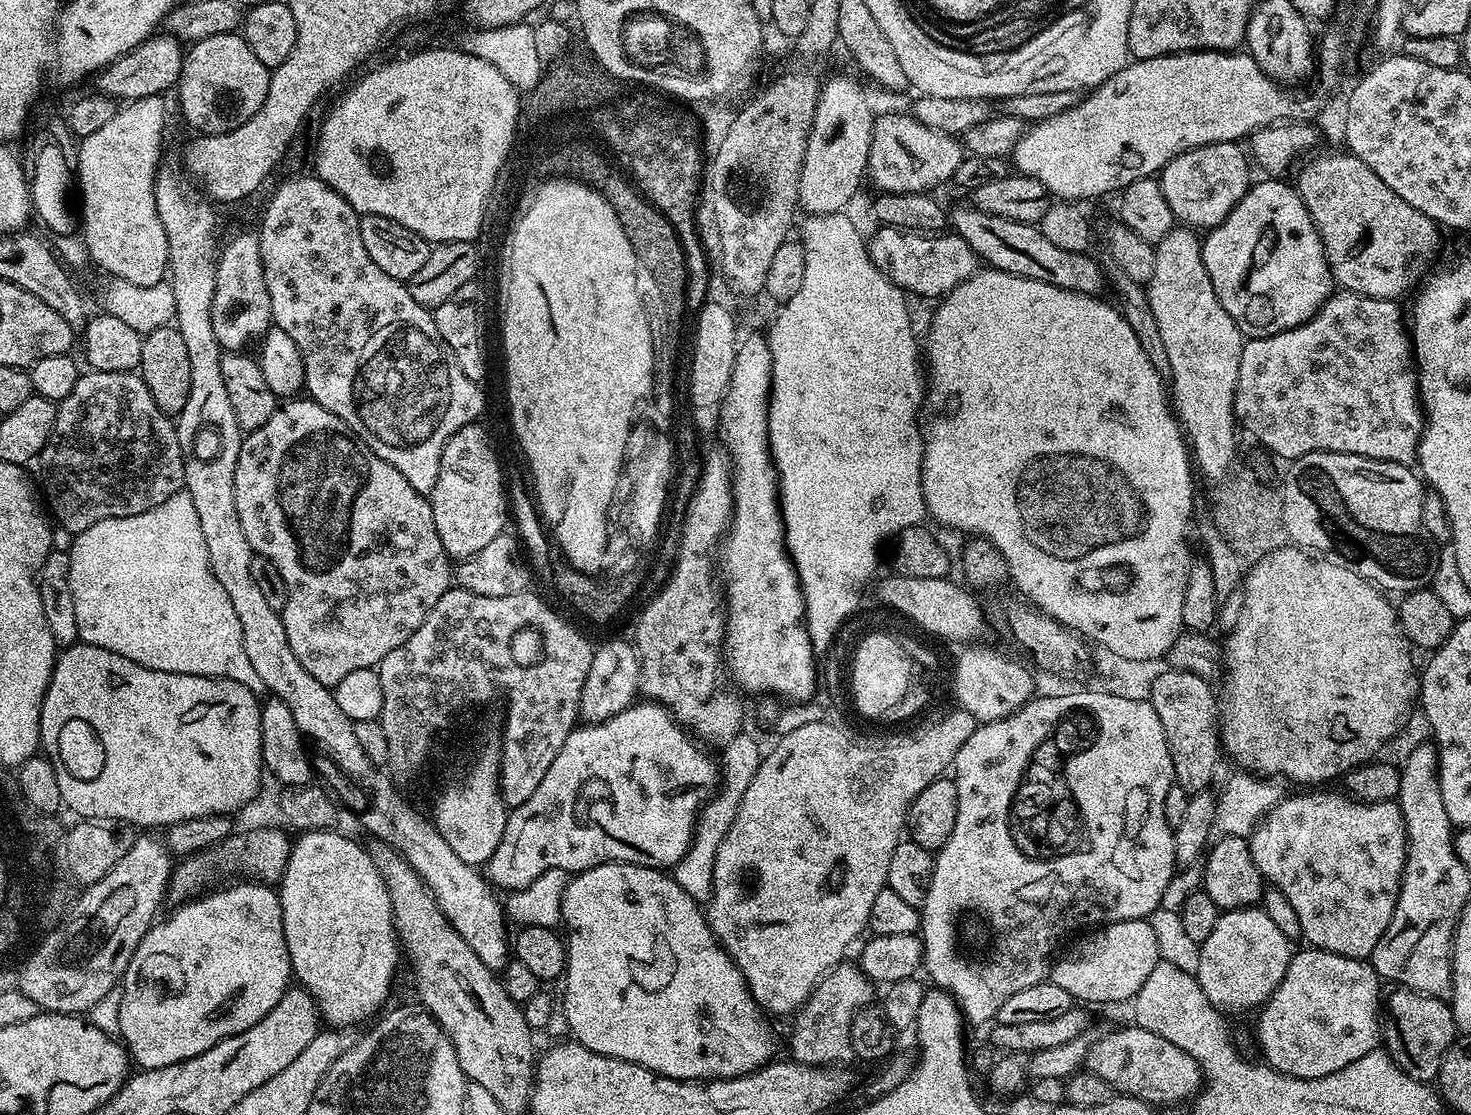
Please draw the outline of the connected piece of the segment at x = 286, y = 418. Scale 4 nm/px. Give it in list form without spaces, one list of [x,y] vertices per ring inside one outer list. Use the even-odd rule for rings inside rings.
[[[292,398],[281,403],[274,414],[262,426],[247,433],[240,441],[240,453],[234,470],[234,502],[238,506],[238,522],[242,522],[242,530],[246,530],[246,542],[250,542],[253,553],[264,556],[274,566],[278,566],[278,574],[282,574],[282,582],[286,582],[288,597],[282,613],[286,626],[286,638],[290,638],[290,650],[298,657],[298,662],[306,666],[306,671],[313,678],[318,678],[326,687],[335,689],[346,674],[363,668],[376,668],[390,654],[390,650],[398,650],[424,619],[434,610],[438,598],[446,594],[454,584],[454,564],[446,549],[442,546],[442,538],[434,526],[434,514],[429,497],[425,493],[414,490],[390,462],[378,458],[370,446],[357,440],[352,432],[330,410],[311,398]]]

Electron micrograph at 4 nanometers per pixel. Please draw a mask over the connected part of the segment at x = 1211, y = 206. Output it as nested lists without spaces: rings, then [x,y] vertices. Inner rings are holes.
[[[1236,142],[1227,144],[1207,144],[1201,148],[1192,148],[1173,158],[1166,165],[1158,179],[1166,202],[1170,202],[1173,217],[1181,225],[1193,230],[1211,230],[1228,217],[1230,210],[1247,194],[1249,157]]]

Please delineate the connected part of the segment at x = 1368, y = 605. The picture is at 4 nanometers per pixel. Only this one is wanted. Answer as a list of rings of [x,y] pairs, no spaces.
[[[1287,546],[1278,549],[1276,552],[1271,552],[1268,555],[1262,557],[1262,559],[1249,571],[1243,578],[1242,593],[1244,592],[1244,605],[1240,608],[1240,617],[1236,620],[1236,625],[1232,628],[1232,633],[1228,636],[1228,641],[1223,641],[1222,644],[1222,668],[1224,680],[1224,693],[1221,691],[1218,696],[1218,731],[1220,734],[1220,742],[1223,751],[1226,753],[1227,759],[1231,761],[1233,765],[1238,766],[1241,764],[1243,771],[1248,774],[1259,774],[1264,778],[1276,778],[1274,776],[1285,776],[1288,780],[1293,780],[1296,784],[1312,784],[1308,786],[1324,786],[1327,780],[1336,780],[1339,778],[1347,777],[1348,773],[1353,768],[1360,767],[1361,764],[1369,763],[1377,755],[1376,752],[1384,743],[1387,742],[1391,736],[1396,736],[1400,732],[1400,727],[1408,720],[1408,715],[1412,712],[1412,707],[1415,709],[1418,704],[1418,697],[1420,695],[1420,677],[1418,675],[1418,669],[1414,666],[1409,666],[1406,663],[1406,654],[1398,646],[1398,638],[1396,637],[1396,620],[1390,618],[1388,613],[1388,604],[1383,604],[1380,601],[1380,596],[1375,596],[1372,593],[1372,588],[1362,586],[1365,580],[1360,583],[1354,578],[1350,578],[1350,567],[1347,563],[1335,564],[1332,560],[1319,560],[1321,558],[1316,554],[1309,554],[1305,549],[1299,546]]]

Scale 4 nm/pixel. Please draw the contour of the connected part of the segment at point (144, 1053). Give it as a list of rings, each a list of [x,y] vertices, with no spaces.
[[[240,882],[237,884],[240,884],[237,888],[228,886],[223,890],[216,890],[211,894],[201,895],[191,902],[183,903],[186,905],[178,909],[169,920],[162,921],[163,919],[161,919],[159,922],[153,923],[142,938],[140,945],[134,950],[134,954],[124,971],[122,987],[119,989],[119,992],[121,991],[120,1013],[117,1014],[116,1020],[120,1023],[119,1039],[122,1041],[129,1057],[135,1063],[136,1060],[140,1063],[139,1067],[141,1069],[161,1068],[162,1066],[170,1066],[174,1062],[189,1060],[206,1050],[210,1050],[210,1046],[222,1042],[227,1036],[242,1034],[242,1030],[250,1030],[250,1026],[262,1022],[262,1018],[266,1018],[266,1014],[270,1014],[270,1010],[274,1010],[274,1006],[278,1006],[278,1002],[288,991],[290,981],[293,979],[292,963],[286,946],[286,934],[282,922],[282,906],[280,905],[279,895],[271,887],[260,882]]]

